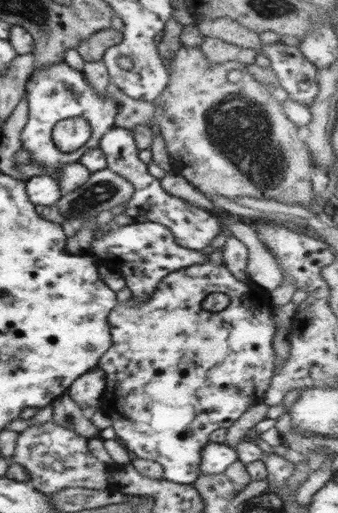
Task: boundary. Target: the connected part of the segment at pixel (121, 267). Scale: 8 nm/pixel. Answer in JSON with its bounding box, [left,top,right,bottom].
[89,221,209,303]

